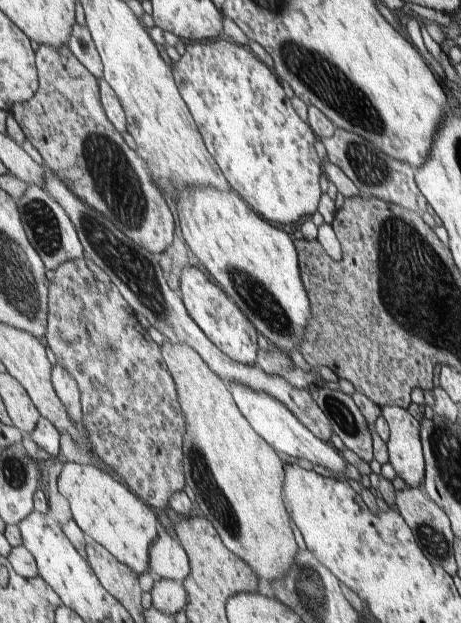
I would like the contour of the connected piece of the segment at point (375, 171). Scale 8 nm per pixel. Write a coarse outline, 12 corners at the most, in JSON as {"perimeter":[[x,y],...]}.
{"perimeter":[[348,130],[322,138],[365,198],[428,210],[412,164]]}

